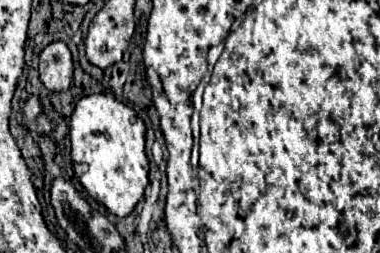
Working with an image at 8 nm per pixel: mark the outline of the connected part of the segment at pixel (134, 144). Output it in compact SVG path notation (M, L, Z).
M89 94L89 96L83 96L77 102L77 106L75 106L73 114L71 114L69 138L71 138L71 158L73 158L73 164L77 166L75 174L77 174L79 182L83 184L83 188L87 190L87 194L91 198L95 198L97 202L101 202L103 206L107 206L107 210L111 214L115 214L115 216L131 214L135 204L143 198L145 186L149 184L149 180L147 180L149 158L145 154L145 124L135 114L135 110L129 108L127 104L119 102L111 94Z

